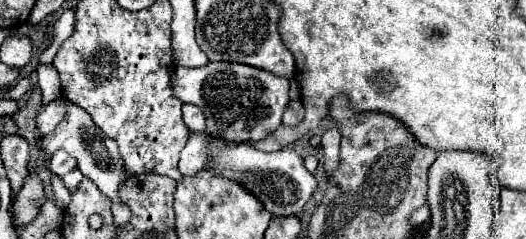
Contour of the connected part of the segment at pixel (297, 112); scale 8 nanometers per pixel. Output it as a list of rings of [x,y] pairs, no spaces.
[[[295,99],[295,101],[291,101],[291,103],[287,105],[285,115],[283,115],[283,123],[285,123],[285,125],[297,125],[297,123],[301,123],[303,115],[305,115],[303,103],[301,103],[299,99]]]

